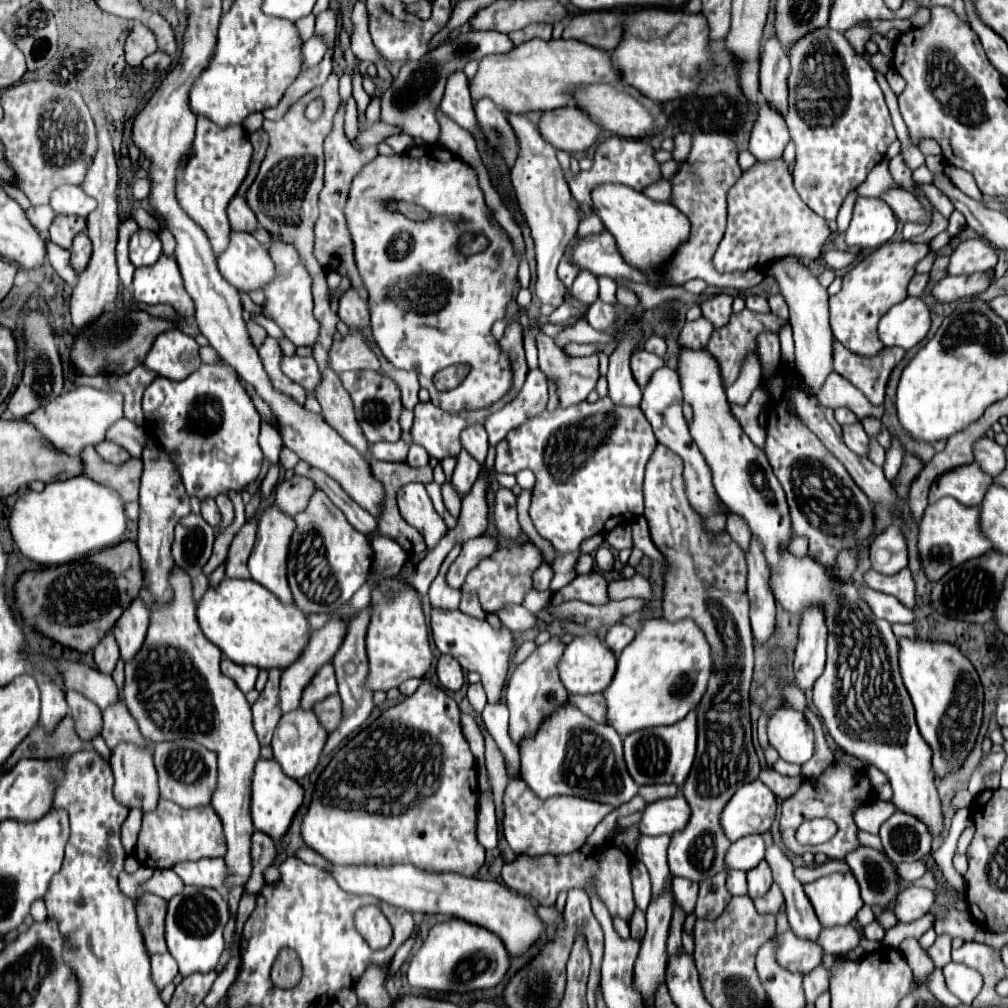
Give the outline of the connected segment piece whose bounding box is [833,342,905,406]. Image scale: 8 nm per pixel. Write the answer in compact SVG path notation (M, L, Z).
M841 342L833 344L833 362L835 372L847 378L855 388L859 388L865 398L873 406L883 404L885 396L885 384L895 368L895 364L903 358L903 348L883 348L877 356L859 356L849 352Z

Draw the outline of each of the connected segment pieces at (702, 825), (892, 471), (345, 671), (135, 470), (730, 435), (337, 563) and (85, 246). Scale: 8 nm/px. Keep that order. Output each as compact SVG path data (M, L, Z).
M657 444L655 452L651 454L645 470L645 518L649 522L649 534L655 546L665 554L669 560L667 574L665 574L665 596L661 602L663 618L669 622L679 620L693 620L705 634L709 646L711 646L711 658L713 658L713 674L709 678L709 686L705 696L701 698L697 706L697 756L695 766L691 768L691 774L683 786L683 796L691 806L691 818L687 826L671 836L669 846L669 868L671 876L675 878L687 878L691 882L705 882L713 878L715 874L727 870L725 854L731 846L727 838L723 838L723 832L719 830L719 810L729 802L729 798L739 790L741 786L753 782L759 778L761 766L751 742L751 722L749 722L749 688L753 678L753 636L749 626L749 602L745 592L745 578L747 578L747 562L743 554L739 554L739 546L731 542L729 534L723 534L725 538L711 538L711 534L703 532L699 516L691 510L685 486L683 486L683 460L669 450L663 444Z
M893 440L893 448L887 452L887 458L885 458L885 464L883 464L883 472L885 472L885 478L889 482L895 482L895 478L901 470L901 462L903 462L903 450L901 450L899 442Z
M369 604L367 608L363 608L357 616L351 618L349 626L347 626L347 634L343 638L343 644L339 646L335 658L333 658L333 666L335 666L335 674L337 674L337 686L339 686L339 694L343 700L343 712L341 712L341 722L337 726L337 730L333 730L327 738L327 744L323 748L325 754L329 754L345 736L349 736L353 730L357 730L371 714L373 710L373 694L369 690L363 690L363 678L367 676L367 654L365 654L365 632L371 620L371 610L373 604Z
M87 446L81 456L87 462L85 474L91 480L117 490L125 502L139 502L139 480L143 472L141 458L129 458L125 464L117 466L103 460L93 446Z
M681 350L679 378L683 398L693 406L695 414L689 426L691 436L713 472L713 486L721 502L731 514L743 518L751 536L761 542L769 566L769 588L775 602L793 616L803 616L809 608L819 608L823 612L829 634L829 668L825 668L813 686L813 706L823 724L839 748L887 774L893 788L891 802L897 810L915 814L927 824L931 834L939 834L943 830L943 816L935 788L935 772L931 768L933 752L919 734L911 698L901 682L897 638L891 632L891 624L875 618L855 584L835 578L829 568L821 566L811 556L797 558L789 552L793 530L785 492L763 450L747 438L739 422L731 416L715 358L705 350Z
M317 490L307 508L303 512L299 512L297 516L293 516L295 524L313 524L313 528L317 528L319 536L323 538L323 546L325 546L325 558L327 558L327 564L331 568L331 574L337 582L337 588L339 588L339 594L337 594L337 600L329 606L329 608L323 608L319 612L335 612L343 602L347 602L361 586L363 582L367 580L367 572L369 572L369 566L371 566L371 544L367 542L367 538L357 532L349 522L347 518L341 514L339 508L335 508L335 504L329 500L329 496L323 492L323 490Z
M79 232L73 238L73 246L71 246L71 264L77 272L85 270L87 262L91 258L91 240L87 236L87 232Z

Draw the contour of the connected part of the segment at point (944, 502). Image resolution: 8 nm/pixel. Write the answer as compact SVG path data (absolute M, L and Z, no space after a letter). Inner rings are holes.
M941 498L939 502L929 504L919 524L919 552L929 580L937 582L951 568L971 558L979 558L987 550L991 550L993 548L991 542L983 536L985 534L981 532L981 524L979 524L979 508L963 506L955 498Z

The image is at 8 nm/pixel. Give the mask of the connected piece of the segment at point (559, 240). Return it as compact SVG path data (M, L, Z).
M505 112L505 116L519 142L519 156L511 170L511 186L515 190L515 198L519 202L521 212L527 218L535 242L535 258L537 258L535 294L541 304L557 308L565 300L565 286L557 278L557 264L563 258L565 246L573 240L581 218L575 218L575 210L571 210L571 192L563 178L563 170L557 162L555 148L541 136L537 124L531 122L525 114Z

